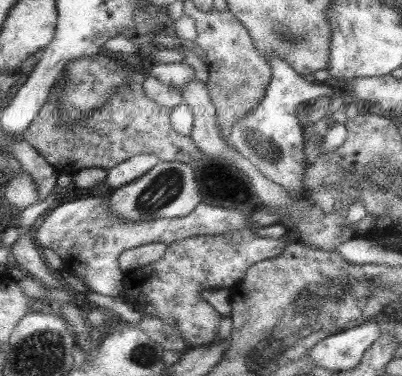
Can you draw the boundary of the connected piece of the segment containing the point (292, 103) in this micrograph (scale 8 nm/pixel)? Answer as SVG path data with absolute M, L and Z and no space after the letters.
M271 56L266 61L270 68L270 80L267 83L265 94L254 109L251 109L244 117L235 121L228 130L227 141L241 157L248 159L251 165L273 183L280 187L291 197L299 198L303 189L303 170L305 170L305 145L303 141L303 127L299 124L297 111L301 103L312 102L319 97L329 97L332 95L333 88L320 83L308 83L300 77L287 63L281 59Z

